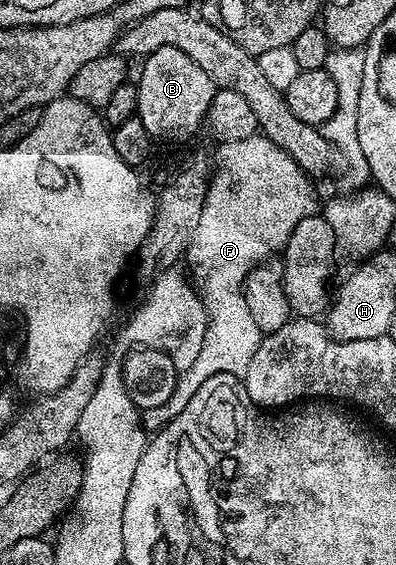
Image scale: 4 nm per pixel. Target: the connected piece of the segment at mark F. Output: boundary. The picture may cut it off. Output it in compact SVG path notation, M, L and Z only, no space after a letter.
M258 134L251 138L243 138L243 142L227 142L226 144L220 145L216 150L218 151L217 160L215 156L215 163L211 168L211 179L209 189L207 190L207 198L203 202L203 214L199 214L199 226L195 226L195 234L191 234L189 248L184 254L184 259L186 261L189 260L189 268L187 267L188 275L191 277L193 287L197 289L197 297L203 302L203 310L207 318L207 326L203 334L203 350L199 350L199 358L195 358L195 362L188 364L184 371L178 375L177 385L171 394L171 398L167 398L167 402L163 402L163 406L151 406L140 413L141 427L149 434L156 434L163 431L166 424L170 424L172 420L179 418L179 414L183 414L183 406L187 406L187 402L191 402L191 398L195 398L199 386L203 386L203 382L207 382L207 378L211 378L215 374L231 374L232 376L244 377L247 366L251 366L251 358L255 358L255 350L259 350L263 335L259 330L259 326L255 326L255 321L251 319L251 314L247 307L247 298L245 297L245 279L247 278L247 274L270 254L276 253L273 252L276 248L278 251L278 249L285 245L289 240L289 236L295 230L295 226L299 226L299 222L303 222L308 216L316 216L319 212L317 192L313 189L314 181L306 175L305 171L286 152L279 150L279 146L275 146L275 142L271 142L266 136Z

